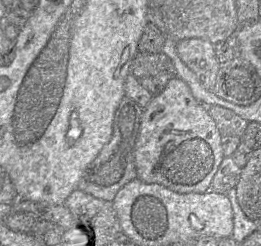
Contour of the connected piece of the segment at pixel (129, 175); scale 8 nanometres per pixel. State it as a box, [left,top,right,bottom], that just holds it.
[76,96,143,202]

